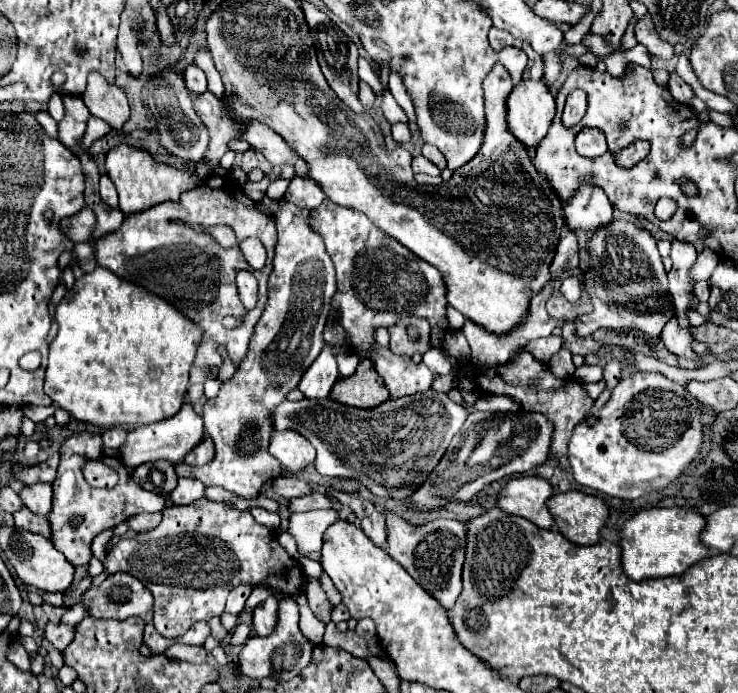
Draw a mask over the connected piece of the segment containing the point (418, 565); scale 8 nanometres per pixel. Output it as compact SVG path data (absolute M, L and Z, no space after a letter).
M385 512L387 520L387 552L393 560L397 560L411 578L429 592L445 610L451 610L461 594L461 570L465 560L465 548L467 548L467 530L465 524L453 518L441 518L433 520L425 526L411 526L403 518L395 516L393 512Z

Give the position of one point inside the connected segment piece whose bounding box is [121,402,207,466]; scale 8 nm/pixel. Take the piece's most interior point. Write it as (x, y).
(172, 439)

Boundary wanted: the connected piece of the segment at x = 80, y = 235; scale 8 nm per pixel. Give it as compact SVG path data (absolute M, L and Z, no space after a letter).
M83 208L77 216L65 218L61 222L61 230L75 242L85 242L92 237L93 230L95 230L95 212L91 208Z

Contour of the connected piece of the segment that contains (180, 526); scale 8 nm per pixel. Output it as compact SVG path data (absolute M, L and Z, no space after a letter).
M199 498L189 506L173 506L161 510L163 520L149 532L139 536L121 538L109 552L103 562L103 568L111 574L127 572L139 578L155 596L155 628L167 638L183 636L197 620L205 620L211 628L215 640L223 640L227 630L221 626L219 616L225 610L227 594L241 582L253 582L255 586L265 584L271 590L283 594L295 594L301 588L301 570L297 562L283 550L277 542L277 536L263 524L255 522L249 512L239 512L225 502L211 502Z

